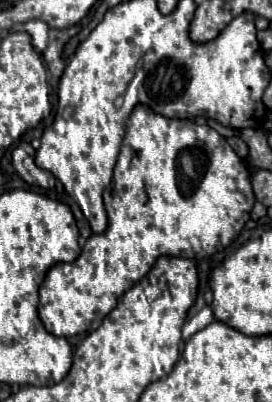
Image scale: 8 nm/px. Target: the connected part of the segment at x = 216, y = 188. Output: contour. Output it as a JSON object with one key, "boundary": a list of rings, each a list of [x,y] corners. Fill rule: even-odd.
{"boundary":[[[136,105],[128,119],[112,183],[104,189],[108,229],[92,235],[76,261],[58,263],[48,271],[40,285],[38,305],[44,327],[60,337],[88,331],[116,307],[118,299],[150,271],[160,255],[198,259],[224,251],[244,229],[254,201],[250,171],[220,133],[192,119],[168,119],[146,105]]]}

